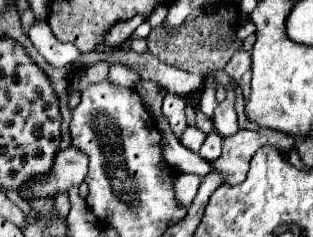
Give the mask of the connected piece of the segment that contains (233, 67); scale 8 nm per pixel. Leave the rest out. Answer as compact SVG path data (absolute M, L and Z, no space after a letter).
M241 48L241 50L237 50L237 52L233 54L233 58L227 62L225 72L227 72L233 80L239 80L239 78L249 70L249 66L251 66L251 54L249 54L249 50Z

